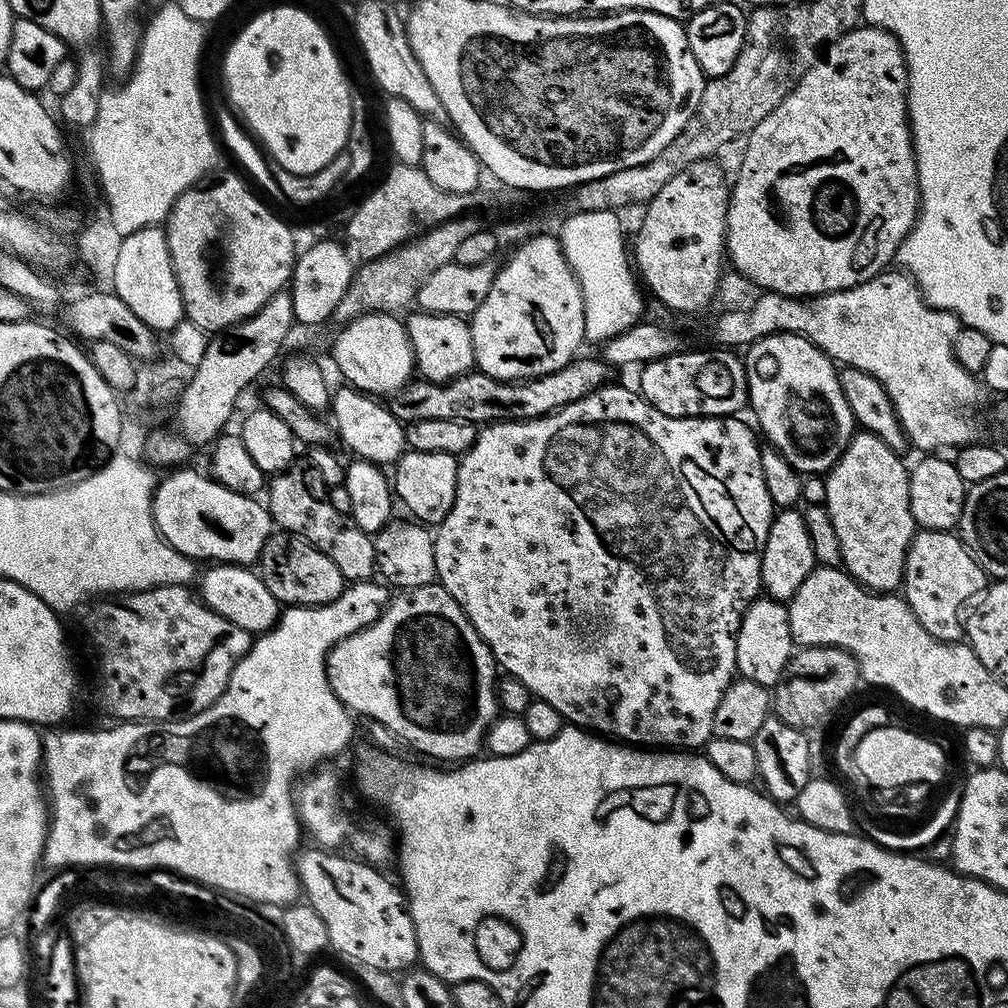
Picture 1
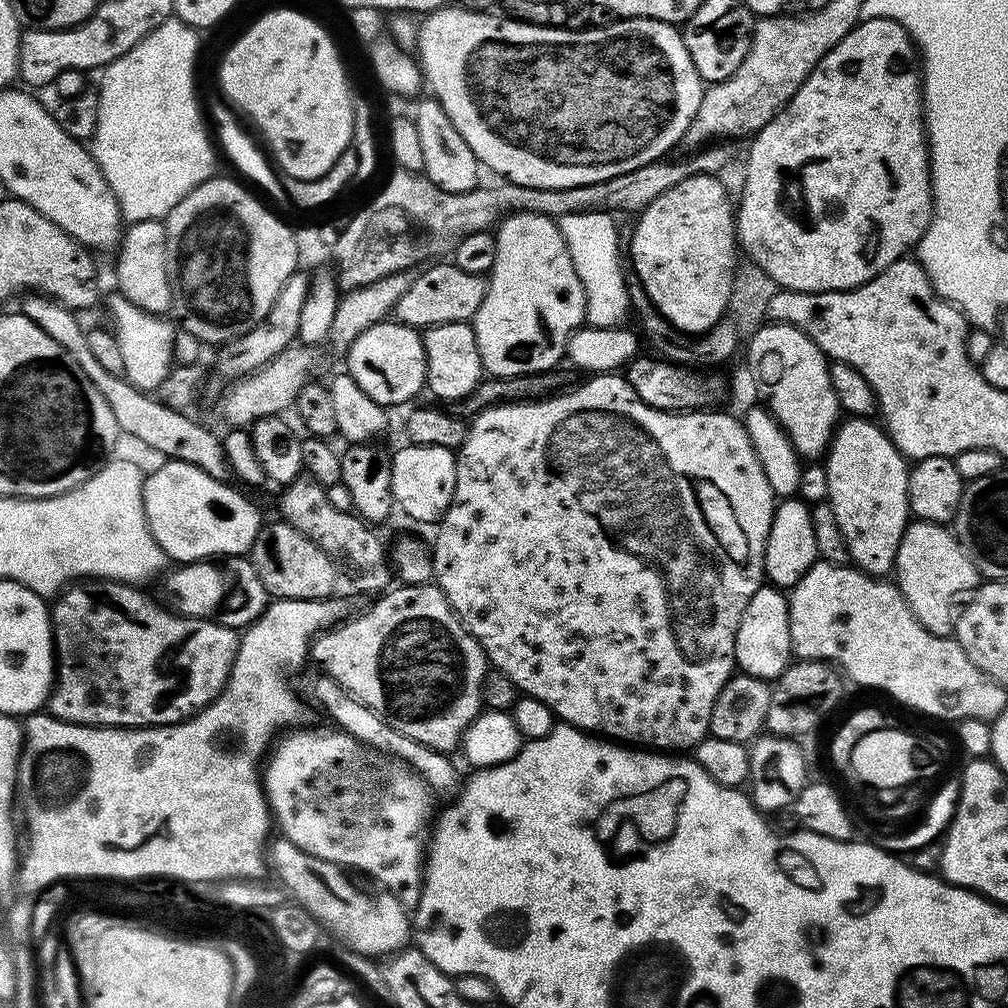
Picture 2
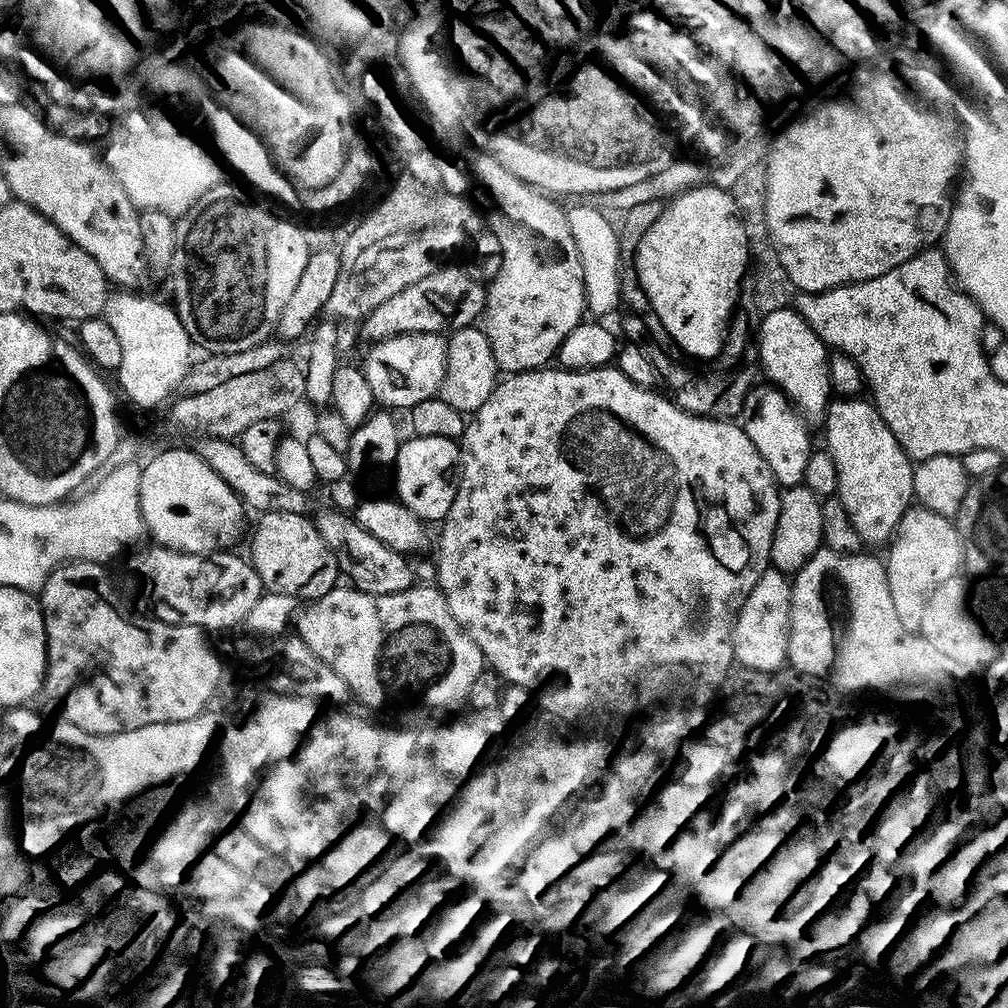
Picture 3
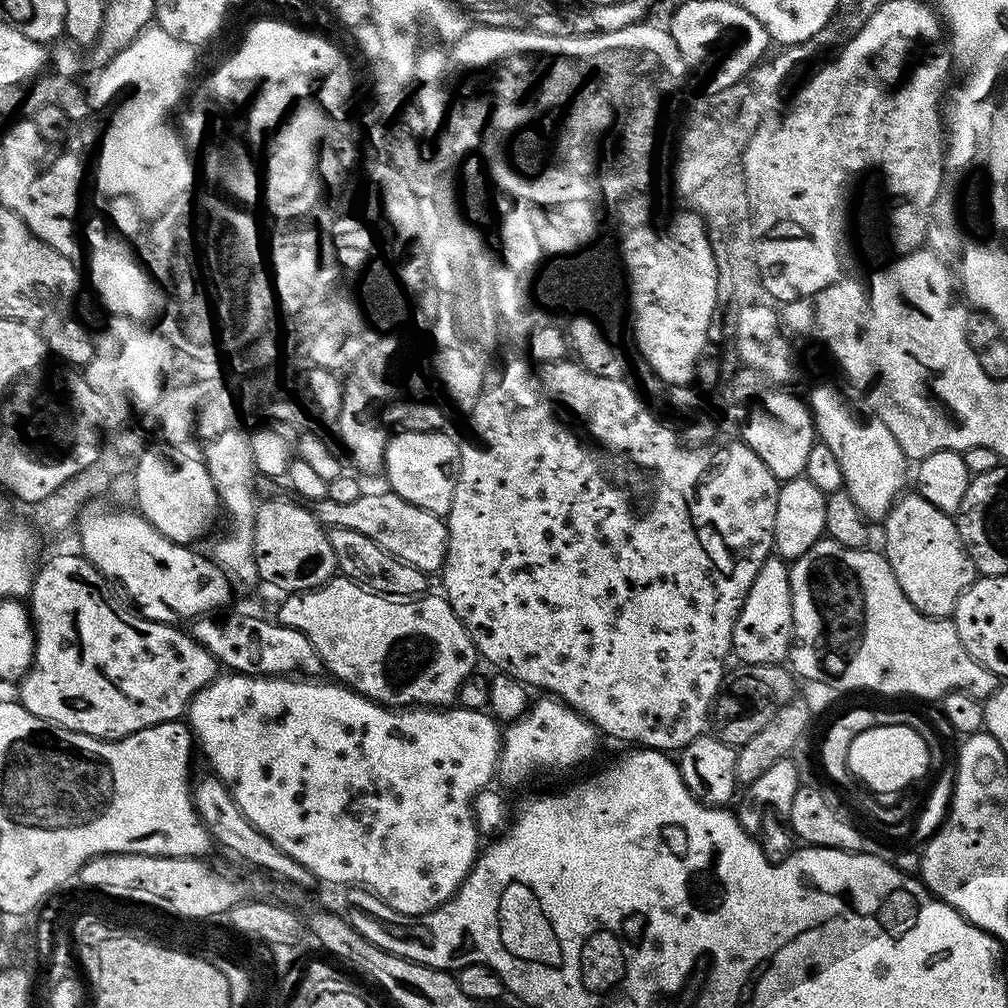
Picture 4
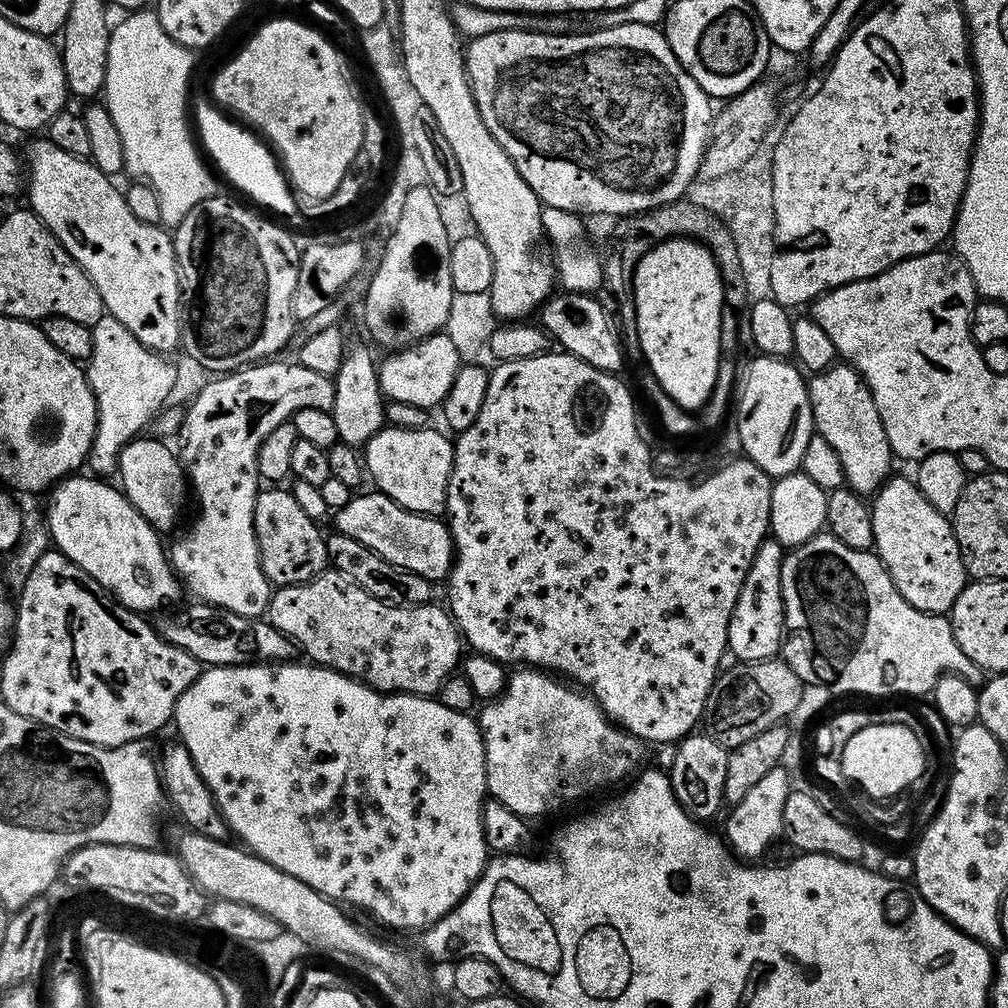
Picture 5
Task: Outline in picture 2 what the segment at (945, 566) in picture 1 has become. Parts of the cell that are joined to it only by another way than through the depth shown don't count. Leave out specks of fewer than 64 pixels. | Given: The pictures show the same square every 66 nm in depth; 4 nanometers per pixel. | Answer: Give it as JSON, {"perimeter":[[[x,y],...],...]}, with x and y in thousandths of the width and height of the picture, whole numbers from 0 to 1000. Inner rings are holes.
{"perimeter":[[[906,515],[895,530],[887,571],[890,571],[893,587],[909,616],[928,631],[945,630],[948,590],[963,588],[970,579],[968,562],[955,540],[938,521],[925,520],[922,516]]]}

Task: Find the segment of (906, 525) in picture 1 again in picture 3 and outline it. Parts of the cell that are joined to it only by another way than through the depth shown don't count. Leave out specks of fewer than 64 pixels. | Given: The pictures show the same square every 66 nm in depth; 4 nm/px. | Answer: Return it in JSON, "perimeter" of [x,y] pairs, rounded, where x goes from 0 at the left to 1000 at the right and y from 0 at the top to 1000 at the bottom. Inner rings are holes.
{"perimeter":[[[829,395],[816,414],[819,446],[825,451],[831,480],[829,492],[858,541],[880,541],[895,510],[906,499],[906,457],[873,414],[868,401],[854,395]]]}

